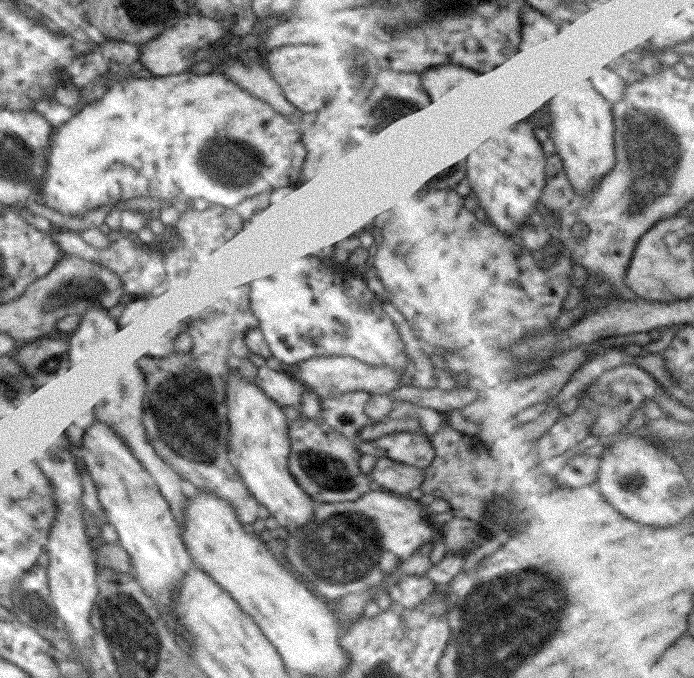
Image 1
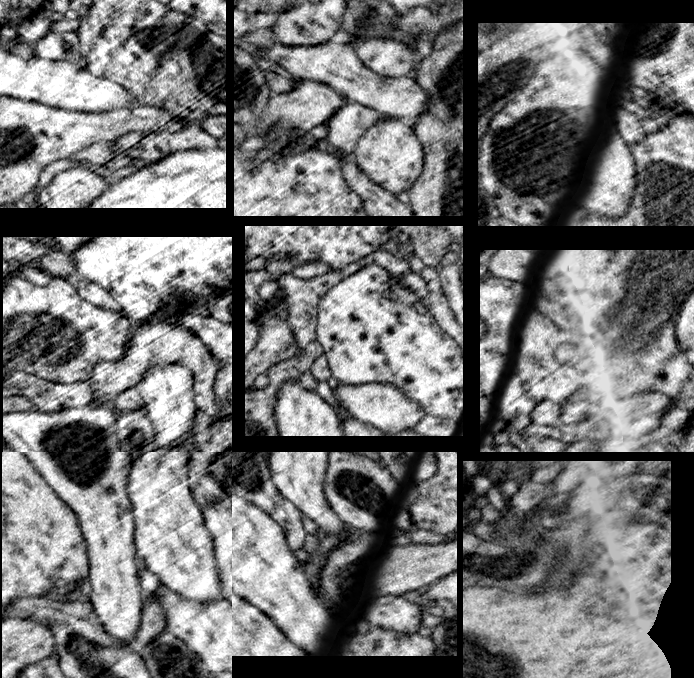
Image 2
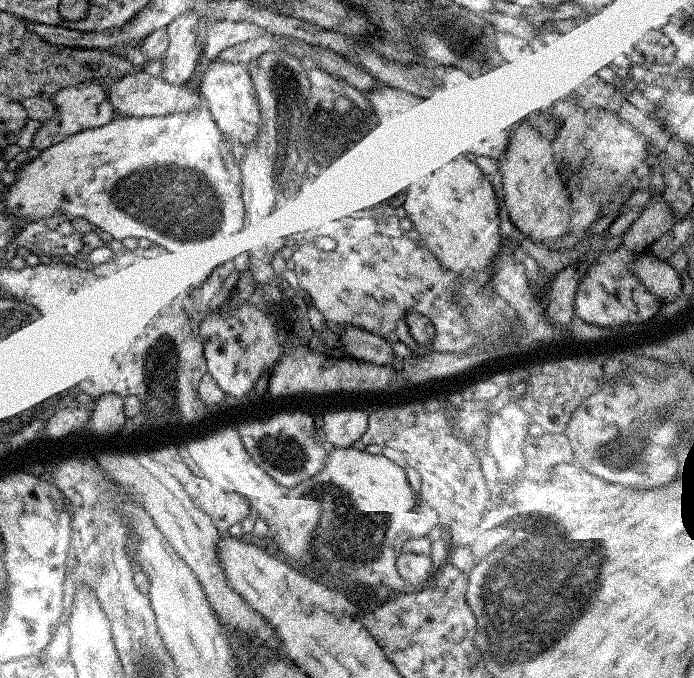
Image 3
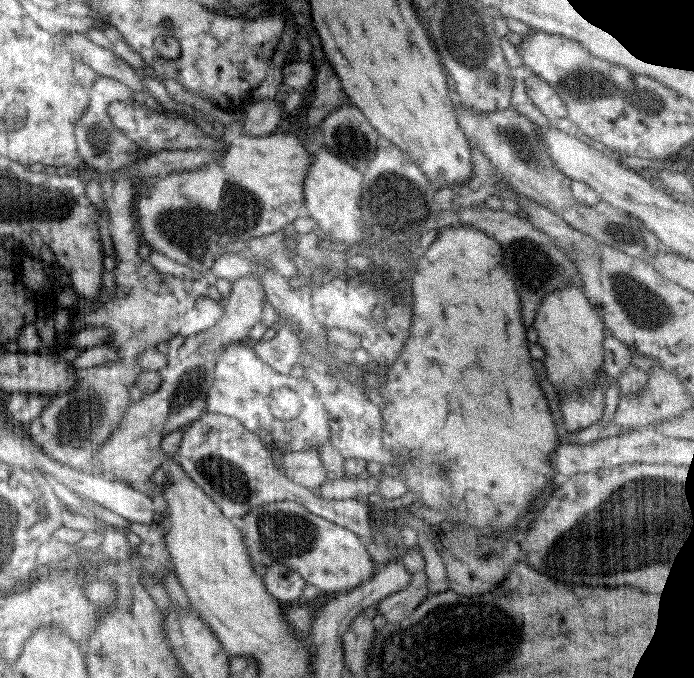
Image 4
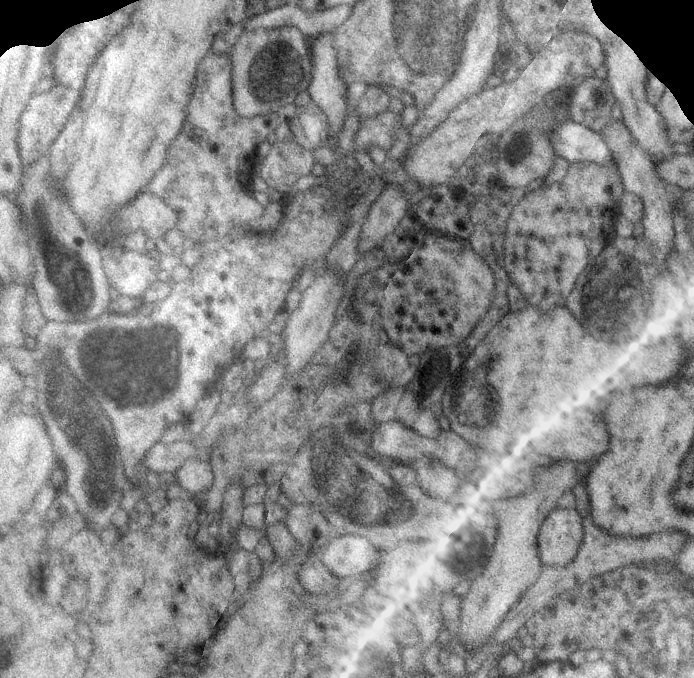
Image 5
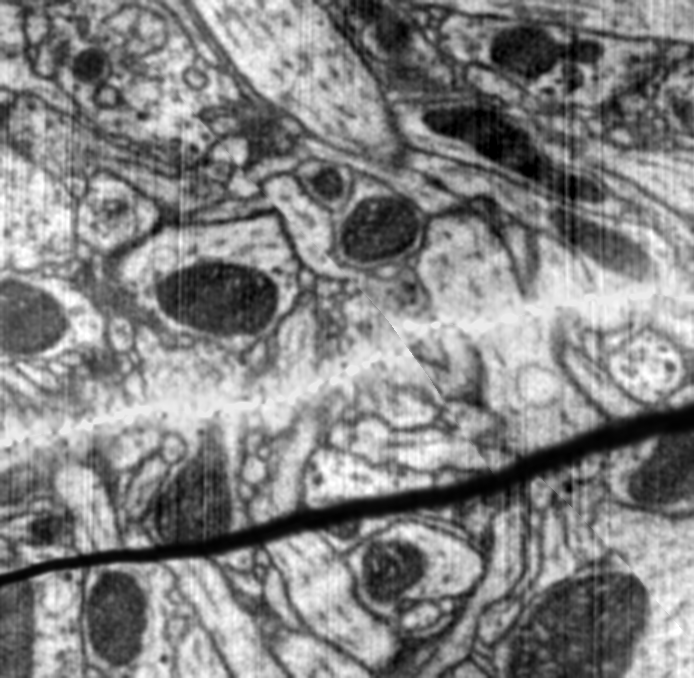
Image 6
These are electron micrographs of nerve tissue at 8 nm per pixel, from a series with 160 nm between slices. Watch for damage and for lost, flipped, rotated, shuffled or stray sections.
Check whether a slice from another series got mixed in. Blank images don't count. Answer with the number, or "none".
5

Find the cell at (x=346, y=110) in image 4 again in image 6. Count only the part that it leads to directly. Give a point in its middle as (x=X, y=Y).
(x=329, y=185)

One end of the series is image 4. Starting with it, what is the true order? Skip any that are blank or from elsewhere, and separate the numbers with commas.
4, 6, 3, 1, 2

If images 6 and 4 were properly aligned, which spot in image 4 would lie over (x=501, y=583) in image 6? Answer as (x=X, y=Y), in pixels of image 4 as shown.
(x=372, y=584)

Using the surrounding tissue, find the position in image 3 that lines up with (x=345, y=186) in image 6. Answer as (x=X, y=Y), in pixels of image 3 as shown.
(x=293, y=74)

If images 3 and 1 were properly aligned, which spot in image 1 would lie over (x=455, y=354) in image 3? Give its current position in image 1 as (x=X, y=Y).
(x=494, y=332)

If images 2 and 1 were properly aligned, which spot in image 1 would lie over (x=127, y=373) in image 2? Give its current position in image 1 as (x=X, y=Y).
(x=58, y=299)

